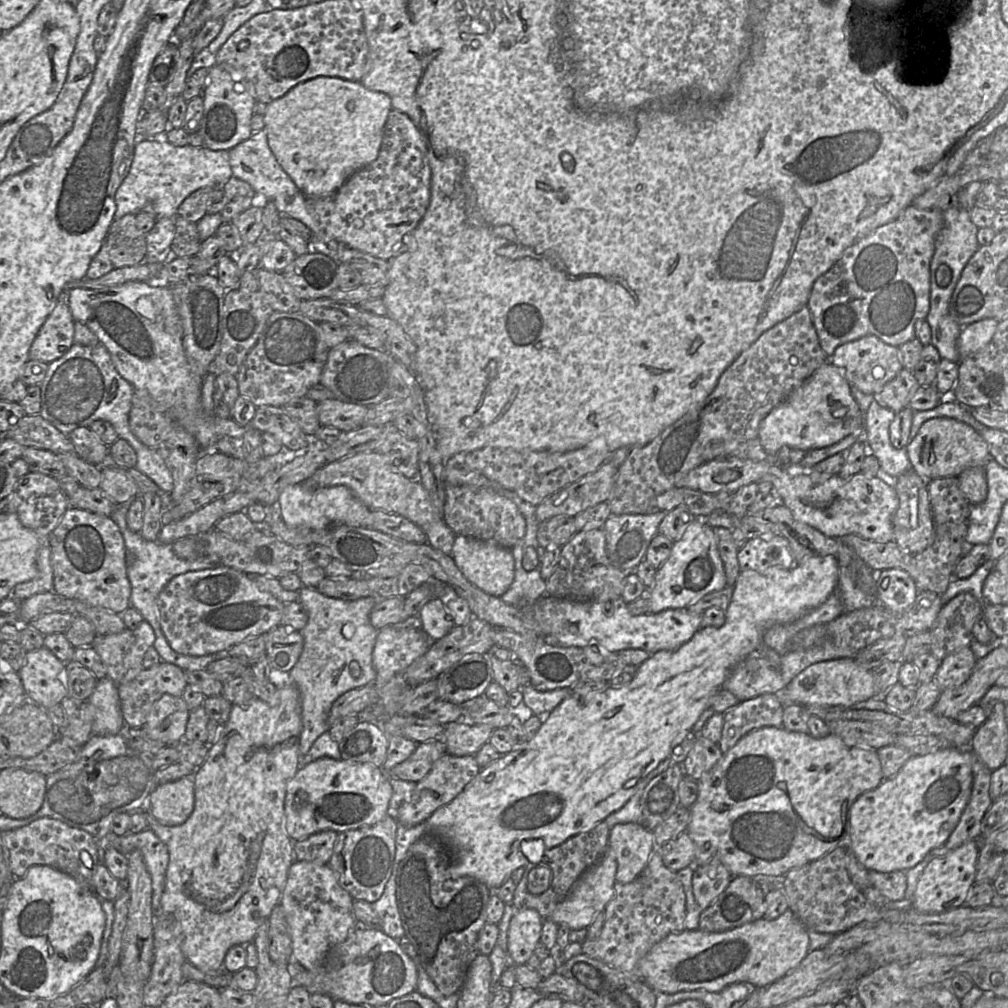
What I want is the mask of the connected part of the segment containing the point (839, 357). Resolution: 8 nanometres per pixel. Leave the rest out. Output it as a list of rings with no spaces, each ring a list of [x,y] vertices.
[[[866,335],[838,346],[829,360],[843,373],[850,386],[871,395],[879,392],[903,369],[898,347],[886,344],[874,335]]]

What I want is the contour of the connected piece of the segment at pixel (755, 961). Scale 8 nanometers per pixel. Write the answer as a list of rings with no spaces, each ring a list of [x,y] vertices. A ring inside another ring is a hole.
[[[788,909],[774,920],[764,917],[724,932],[684,930],[656,943],[639,963],[644,980],[655,992],[717,992],[734,983],[766,988],[799,966],[809,953],[808,929]]]

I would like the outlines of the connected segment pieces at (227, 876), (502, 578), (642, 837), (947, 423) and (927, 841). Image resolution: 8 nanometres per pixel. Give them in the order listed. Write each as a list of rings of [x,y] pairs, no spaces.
[[[288,684],[278,690],[280,703],[270,706],[265,701],[253,697],[243,705],[232,704],[228,721],[225,723],[218,740],[209,745],[204,763],[195,770],[193,780],[195,785],[195,805],[190,817],[182,824],[167,826],[160,823],[145,807],[148,827],[167,846],[169,863],[166,871],[165,888],[161,897],[161,910],[174,916],[181,926],[183,940],[181,950],[186,958],[196,968],[204,973],[216,973],[223,970],[224,958],[228,950],[235,945],[245,946],[253,943],[259,926],[266,921],[273,908],[280,904],[280,898],[287,880],[289,868],[295,861],[293,840],[285,831],[285,796],[288,781],[301,766],[300,734],[302,731],[301,701],[298,688]]]
[[[457,535],[451,555],[463,575],[483,592],[501,597],[511,586],[515,576],[515,560],[511,549],[495,541],[484,541]]]
[[[616,824],[609,831],[609,848],[617,859],[616,881],[634,881],[646,867],[656,846],[653,832],[643,824]]]
[[[933,418],[924,422],[905,449],[911,468],[928,481],[957,477],[970,467],[984,467],[990,459],[987,443],[980,433],[971,426],[951,418]]]
[[[971,747],[968,750],[946,748],[927,755],[909,758],[892,777],[876,788],[859,795],[848,810],[850,848],[857,860],[867,869],[879,872],[907,871],[926,854],[942,846],[963,812],[972,786]]]

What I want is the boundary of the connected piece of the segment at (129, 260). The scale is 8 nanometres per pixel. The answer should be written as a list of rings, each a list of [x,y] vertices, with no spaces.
[[[134,214],[115,219],[105,237],[105,243],[115,269],[135,266],[145,259],[146,234],[138,229]]]

